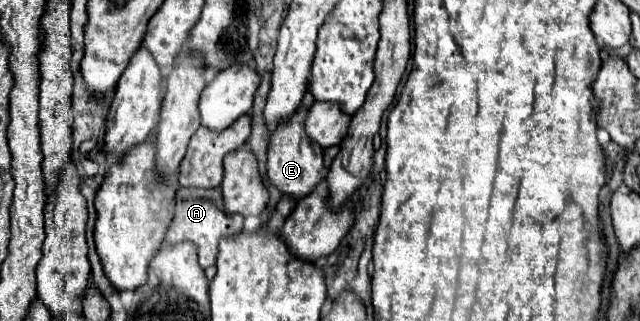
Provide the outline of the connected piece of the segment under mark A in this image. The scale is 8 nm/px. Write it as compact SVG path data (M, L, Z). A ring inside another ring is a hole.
M179 187L177 195L175 195L175 217L165 235L165 245L177 245L183 241L195 243L197 253L199 253L199 265L203 269L207 269L207 267L213 267L217 261L219 241L227 239L227 237L235 237L241 231L243 231L243 217L227 215L223 211L223 197L217 189L205 191L205 189Z

